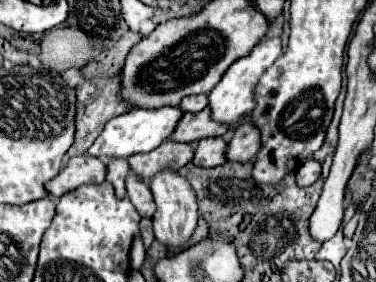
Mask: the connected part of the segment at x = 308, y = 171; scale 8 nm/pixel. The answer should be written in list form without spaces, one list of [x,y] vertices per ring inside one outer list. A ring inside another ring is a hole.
[[[311,158],[305,164],[301,164],[301,168],[297,170],[295,176],[297,176],[299,186],[311,186],[321,178],[321,164]]]

